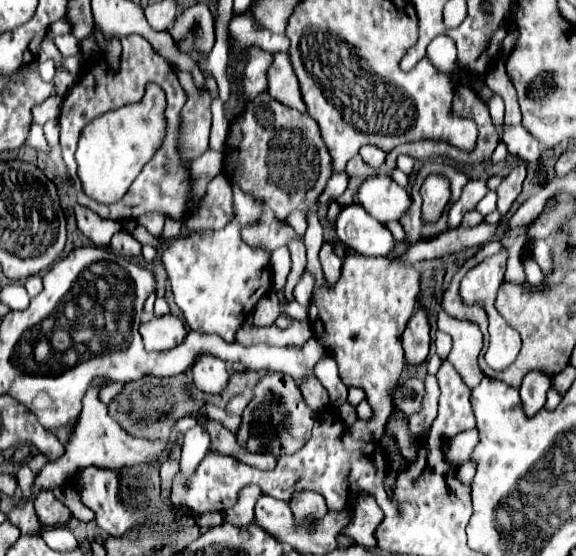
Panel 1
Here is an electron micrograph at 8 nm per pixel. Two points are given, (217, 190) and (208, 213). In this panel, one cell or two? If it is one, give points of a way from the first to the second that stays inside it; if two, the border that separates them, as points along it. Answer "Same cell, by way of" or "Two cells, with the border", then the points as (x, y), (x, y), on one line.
Same cell, by way of (208, 203)

